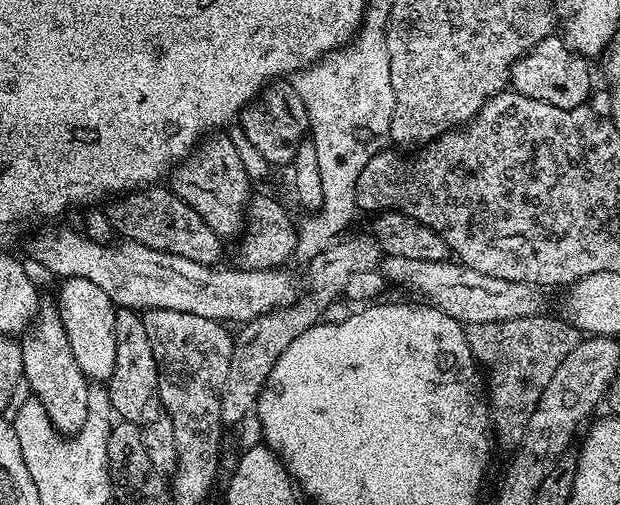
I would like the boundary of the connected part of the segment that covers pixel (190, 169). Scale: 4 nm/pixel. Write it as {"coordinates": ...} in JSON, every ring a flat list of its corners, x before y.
{"coordinates":[[225,131,206,136,171,173,173,192,178,193,203,219,203,223,207,223,207,227,222,239,228,239,236,231,237,224,246,220,247,206,251,201,249,187,251,180]]}

